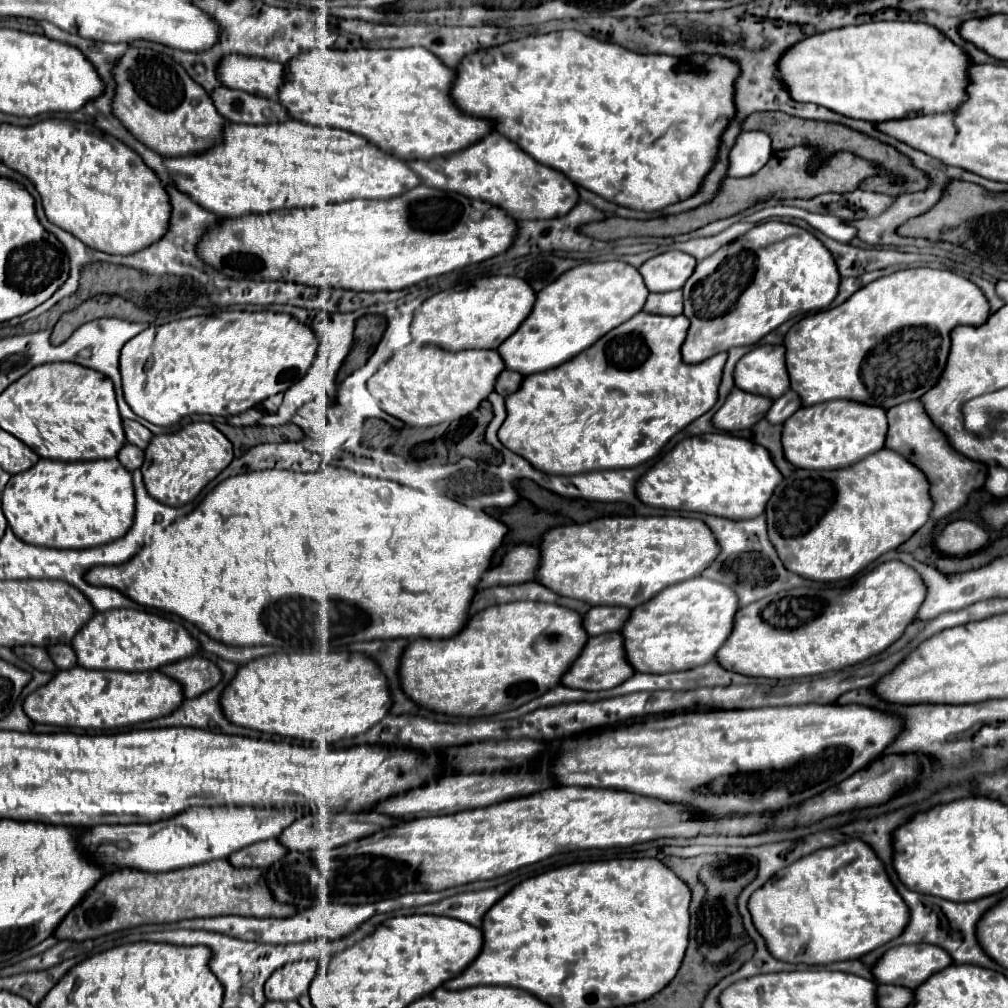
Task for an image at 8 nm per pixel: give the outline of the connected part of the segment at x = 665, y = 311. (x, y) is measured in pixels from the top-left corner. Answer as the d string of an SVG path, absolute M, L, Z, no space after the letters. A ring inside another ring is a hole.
M667 291L667 293L651 293L647 297L647 303L643 311L655 313L655 315L681 315L683 305L681 291Z

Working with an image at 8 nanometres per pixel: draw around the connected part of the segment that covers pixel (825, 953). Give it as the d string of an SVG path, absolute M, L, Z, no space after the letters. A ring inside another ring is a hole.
M853 839L829 849L819 849L805 859L781 869L777 877L767 881L751 895L749 911L773 957L787 963L803 961L805 965L825 965L863 957L873 949L897 939L909 921L909 909L893 887L885 865L875 857L873 847L865 845L861 839Z

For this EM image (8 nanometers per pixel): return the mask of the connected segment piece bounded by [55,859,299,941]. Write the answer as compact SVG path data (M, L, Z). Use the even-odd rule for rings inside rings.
M227 859L203 865L145 873L137 869L119 869L103 877L57 927L57 939L87 941L113 931L131 929L147 923L175 923L181 919L207 917L207 913L243 915L243 917L291 917L299 911L295 905L279 903L265 881L265 869L233 867Z

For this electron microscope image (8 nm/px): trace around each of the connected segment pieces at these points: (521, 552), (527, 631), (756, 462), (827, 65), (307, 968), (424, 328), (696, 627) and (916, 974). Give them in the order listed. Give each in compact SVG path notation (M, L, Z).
M517 545L503 557L499 567L491 567L483 575L479 589L491 587L491 585L515 585L515 583L535 581L539 565L541 565L539 547Z
M515 601L509 605L495 605L489 609L483 609L481 613L475 613L465 629L461 633L457 633L455 637L449 639L413 639L403 657L401 657L401 685L403 691L421 707L433 709L433 711L441 711L441 713L449 713L449 715L459 715L459 717L481 717L481 715L495 715L507 709L515 709L525 705L525 701L531 701L533 697L541 697L541 693L547 693L549 689L553 689L561 677L565 675L565 671L573 665L573 661L579 657L579 653L583 651L585 643L589 641L589 635L585 633L585 629L581 629L581 615L573 609L561 607L561 605L553 605L553 603L533 603L533 601Z
M705 433L683 439L657 461L637 481L637 497L645 505L661 509L749 519L765 511L773 489L781 481L783 475L763 445L729 433Z
M881 21L831 29L799 41L781 57L779 75L795 101L815 103L845 117L883 123L891 119L913 119L927 113L947 113L959 107L967 97L967 73L971 65L971 57L959 45L953 45L939 29L933 29L933 25Z
M317 961L287 963L277 969L265 983L265 995L269 1001L297 1001L309 991L313 977L317 975Z
M481 277L469 285L457 285L453 289L441 291L429 297L415 313L411 323L411 337L417 343L437 345L445 351L463 351L463 349L497 349L517 327L529 317L535 305L535 291L521 281L519 277Z
M705 577L681 581L663 589L651 601L635 607L621 629L633 669L639 673L671 673L713 661L729 639L729 633L733 633L737 609L739 605L733 589Z
M901 945L889 949L873 967L879 983L917 989L933 973L949 967L953 959L937 945Z

